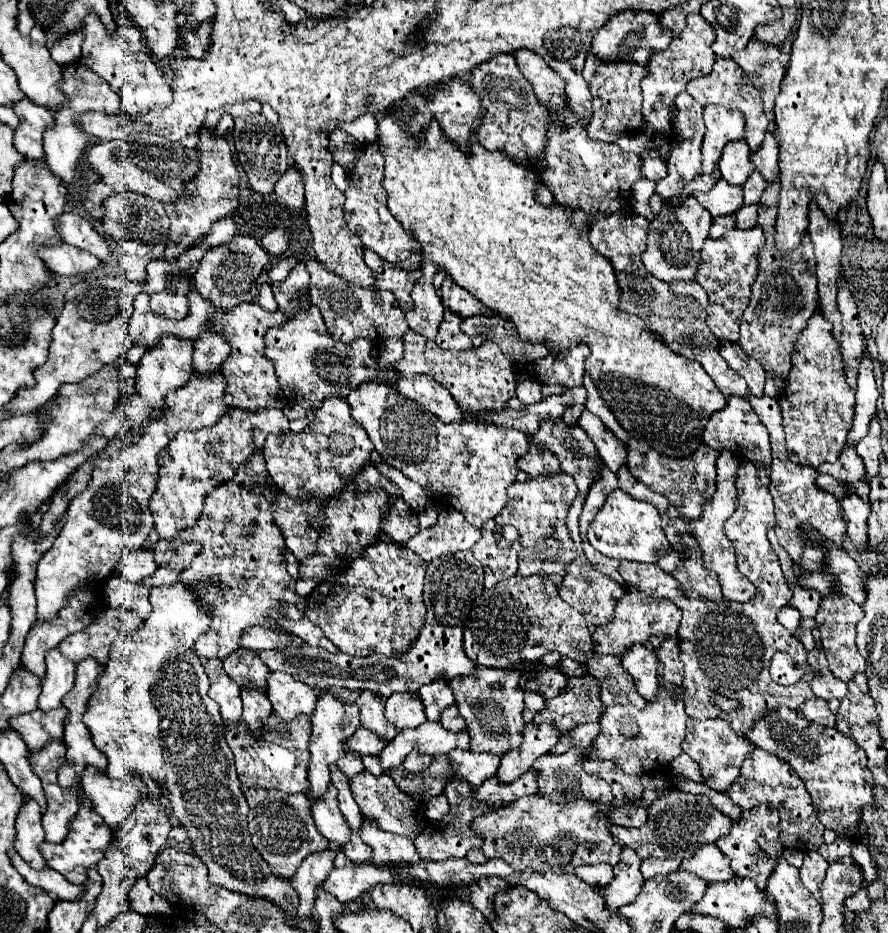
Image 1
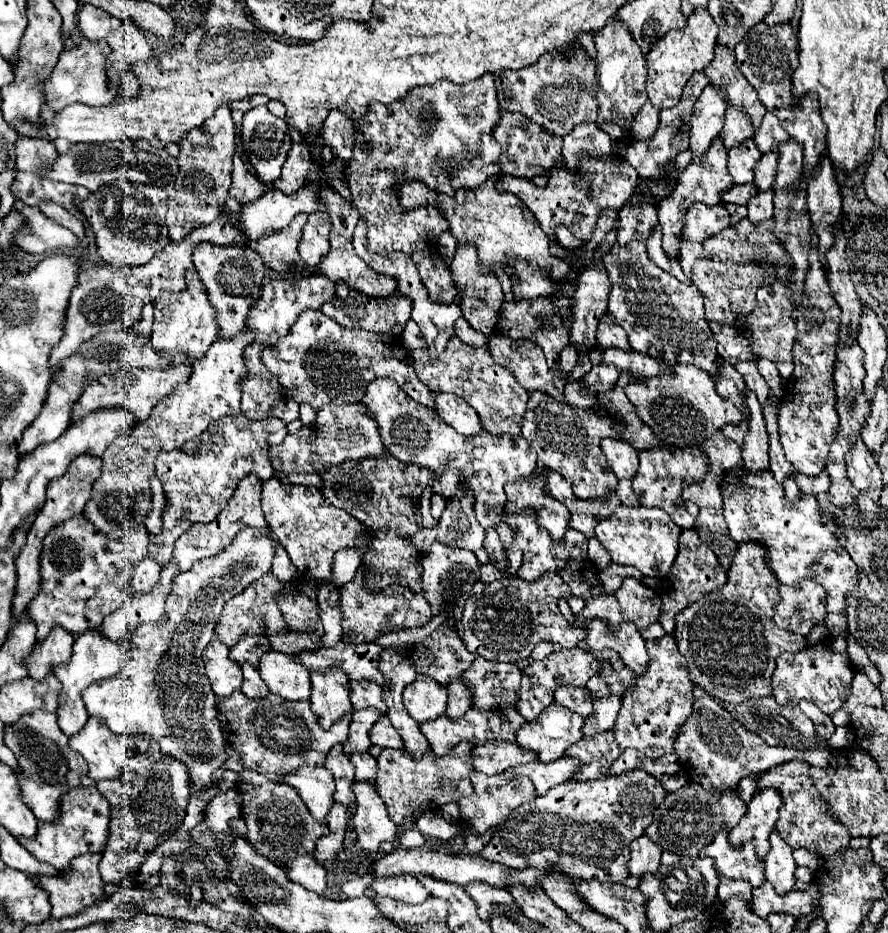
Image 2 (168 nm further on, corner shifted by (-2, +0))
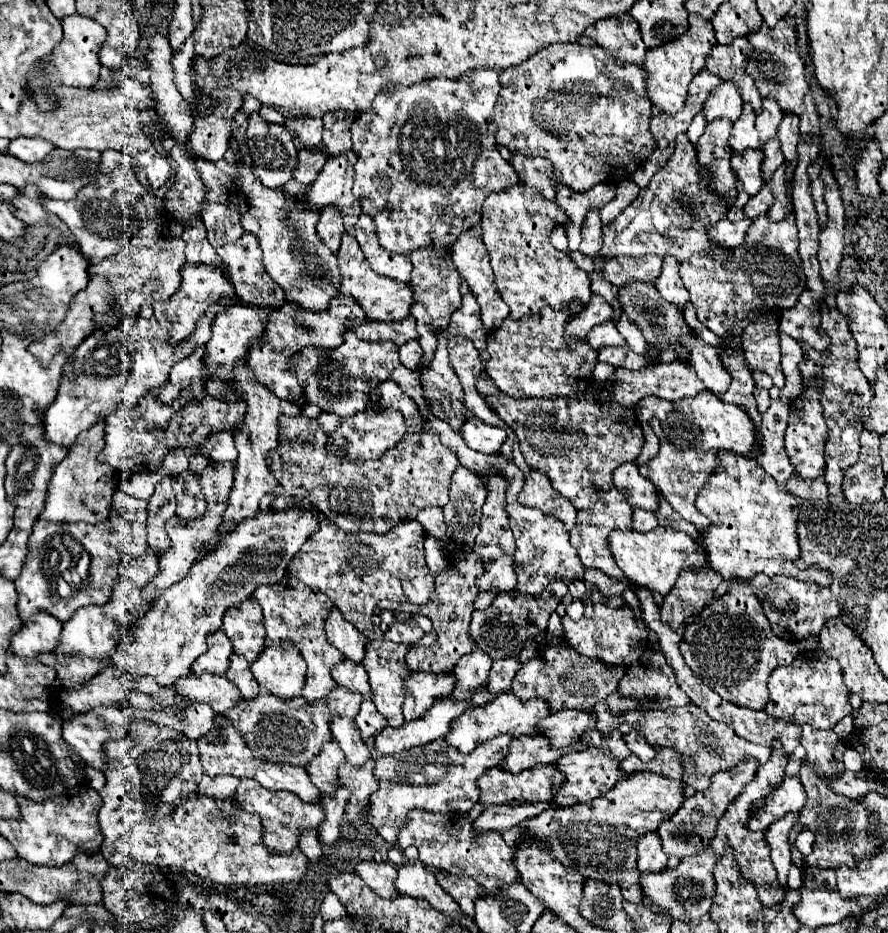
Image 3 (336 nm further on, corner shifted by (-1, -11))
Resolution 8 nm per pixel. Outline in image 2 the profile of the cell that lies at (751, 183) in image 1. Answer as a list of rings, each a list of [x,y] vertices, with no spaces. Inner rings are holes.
[[[777,148],[763,154],[761,160],[755,164],[755,184],[759,188],[759,192],[765,192],[771,188],[773,180],[775,180],[775,168],[777,168],[777,158],[779,158],[779,152]]]

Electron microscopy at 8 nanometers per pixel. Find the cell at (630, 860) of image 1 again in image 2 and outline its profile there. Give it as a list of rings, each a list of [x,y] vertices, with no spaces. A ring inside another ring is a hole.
[[[647,836],[637,838],[631,844],[631,862],[629,862],[629,874],[643,876],[649,870],[657,870],[661,860],[661,850],[655,842],[651,842]]]

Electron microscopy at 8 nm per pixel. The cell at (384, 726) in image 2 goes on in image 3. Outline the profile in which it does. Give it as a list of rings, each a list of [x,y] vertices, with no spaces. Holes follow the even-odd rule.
[[[482,687],[482,691],[476,691],[470,703],[454,703],[450,697],[446,697],[442,699],[442,703],[436,703],[430,711],[426,711],[422,719],[416,719],[416,723],[404,723],[404,727],[400,729],[384,727],[374,737],[374,747],[380,755],[398,755],[412,747],[432,743],[446,735],[450,719],[456,719],[468,707],[488,703],[490,699],[494,699],[494,695],[486,695],[486,687]]]

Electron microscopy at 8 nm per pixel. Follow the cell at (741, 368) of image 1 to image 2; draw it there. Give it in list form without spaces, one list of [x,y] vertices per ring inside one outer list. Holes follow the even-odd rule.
[[[739,362],[739,364],[735,364],[735,368],[737,368],[737,372],[743,376],[745,384],[757,394],[759,402],[765,404],[767,398],[769,398],[769,386],[767,386],[767,382],[763,380],[763,376],[759,374],[755,362]]]

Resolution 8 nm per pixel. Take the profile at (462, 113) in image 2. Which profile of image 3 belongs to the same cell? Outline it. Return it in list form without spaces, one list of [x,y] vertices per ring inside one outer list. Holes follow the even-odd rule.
[[[468,71],[460,81],[438,77],[416,87],[390,87],[374,99],[370,111],[352,123],[352,143],[358,155],[352,193],[358,195],[362,211],[376,223],[378,241],[386,251],[410,255],[422,247],[450,247],[464,229],[480,223],[480,207],[492,191],[518,183],[516,171],[500,155],[494,139],[492,107],[498,91],[498,71]]]

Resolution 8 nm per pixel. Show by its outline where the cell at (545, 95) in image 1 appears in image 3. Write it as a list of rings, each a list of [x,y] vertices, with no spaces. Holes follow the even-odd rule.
[[[554,43],[522,65],[500,73],[500,95],[494,105],[494,123],[498,127],[496,141],[510,151],[518,149],[526,155],[550,159],[558,181],[574,191],[588,191],[596,183],[616,183],[630,179],[630,175],[644,163],[656,147],[650,133],[650,107],[646,97],[646,73],[642,67],[614,67],[606,59],[602,47],[582,47],[578,43]],[[610,79],[622,79],[618,87]]]

